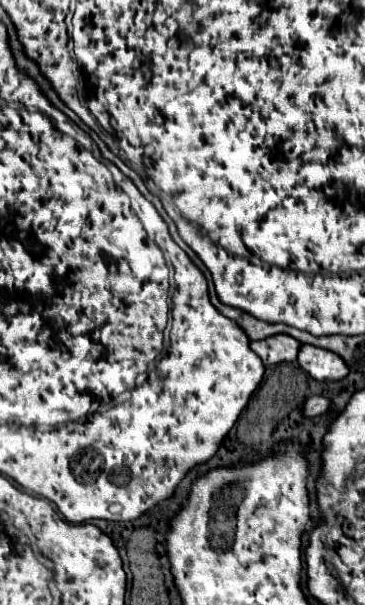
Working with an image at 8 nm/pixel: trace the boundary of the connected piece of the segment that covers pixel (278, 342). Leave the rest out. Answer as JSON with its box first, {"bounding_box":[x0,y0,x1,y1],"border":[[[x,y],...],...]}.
{"bounding_box":[251,334,301,364],"border":[[[275,334],[251,342],[251,350],[263,360],[263,364],[281,364],[281,362],[297,360],[301,342],[289,334]]]}

